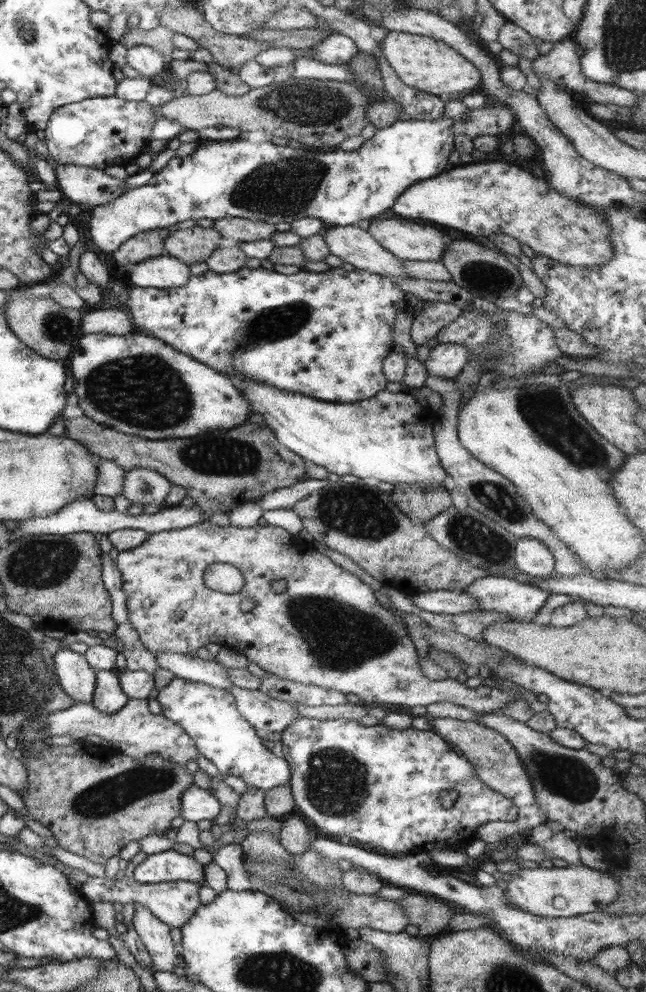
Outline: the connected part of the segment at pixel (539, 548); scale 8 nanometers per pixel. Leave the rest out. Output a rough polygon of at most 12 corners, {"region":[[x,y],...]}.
{"region":[[539,540],[514,547],[515,568],[532,577],[555,572],[555,558]]}

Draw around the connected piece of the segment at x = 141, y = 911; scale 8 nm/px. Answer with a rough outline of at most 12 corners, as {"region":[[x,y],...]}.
{"region":[[143,904],[132,922],[152,957],[153,969],[174,972],[180,954],[171,926]]}

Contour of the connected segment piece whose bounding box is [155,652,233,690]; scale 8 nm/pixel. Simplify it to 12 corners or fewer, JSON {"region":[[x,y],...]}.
{"region":[[159,652],[176,677],[227,690],[227,668],[198,655]]}

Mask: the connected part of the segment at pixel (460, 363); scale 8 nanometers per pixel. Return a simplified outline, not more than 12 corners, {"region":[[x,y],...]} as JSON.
{"region":[[468,347],[431,349],[428,375],[454,379],[471,359]]}

